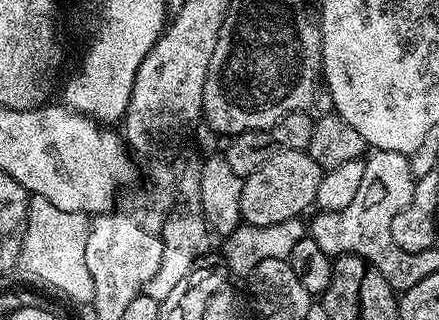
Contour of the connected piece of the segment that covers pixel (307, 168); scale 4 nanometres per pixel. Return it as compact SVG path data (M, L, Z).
M283 150L265 160L258 169L244 179L241 196L241 219L250 226L282 224L291 218L300 218L307 206L318 196L324 171L308 155L307 150Z

